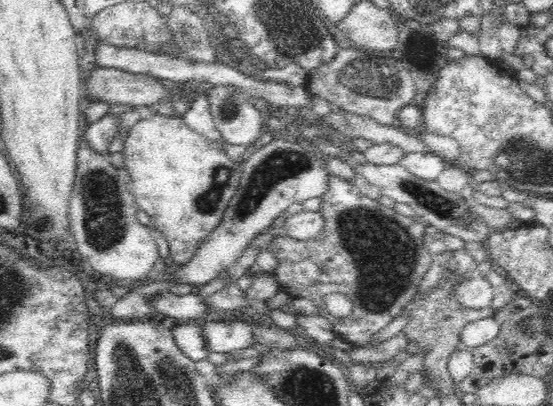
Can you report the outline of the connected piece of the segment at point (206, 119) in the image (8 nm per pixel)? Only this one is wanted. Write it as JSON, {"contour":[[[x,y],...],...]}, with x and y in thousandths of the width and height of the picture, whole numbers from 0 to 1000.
{"contour":[[[374,236],[356,239],[356,246],[345,254],[342,271],[333,276],[327,288],[340,315],[363,330],[378,350],[394,355],[394,362],[398,362],[400,345],[407,347],[403,333],[389,318],[387,296],[378,276]]]}

